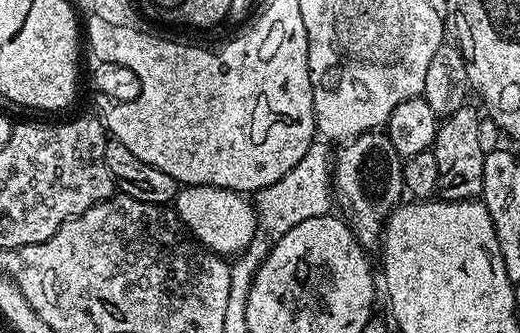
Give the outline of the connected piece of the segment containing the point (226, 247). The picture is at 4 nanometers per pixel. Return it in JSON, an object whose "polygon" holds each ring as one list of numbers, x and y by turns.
{"polygon":[[184,186,175,194,173,210,179,216,179,222,202,246,217,255,235,257,247,249,250,239,254,236,255,209,250,198,238,191,227,191,224,187,188,187]]}

